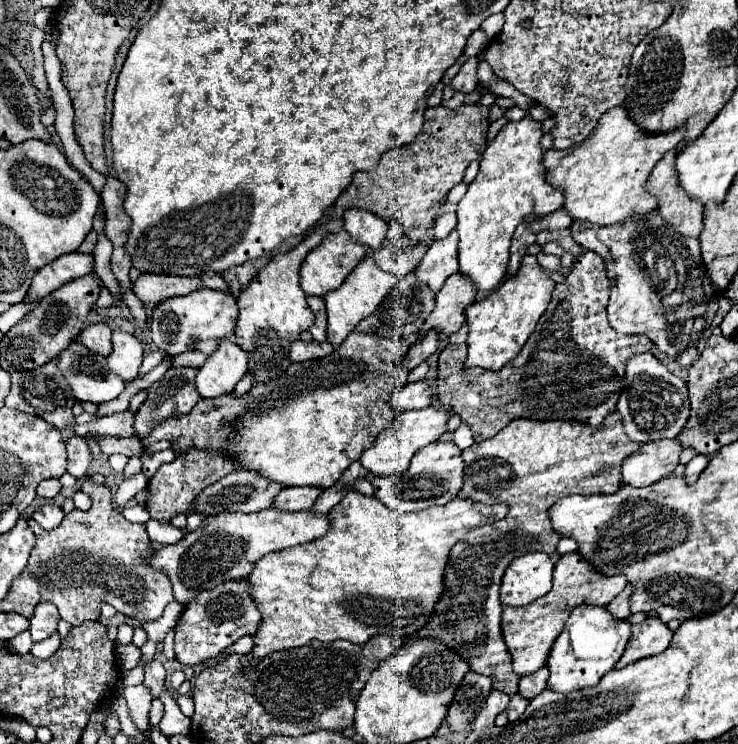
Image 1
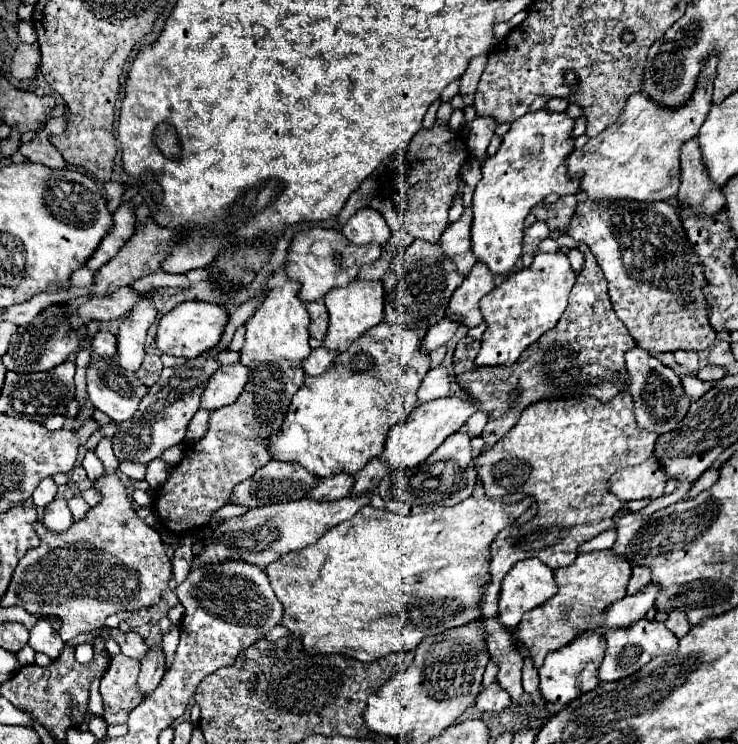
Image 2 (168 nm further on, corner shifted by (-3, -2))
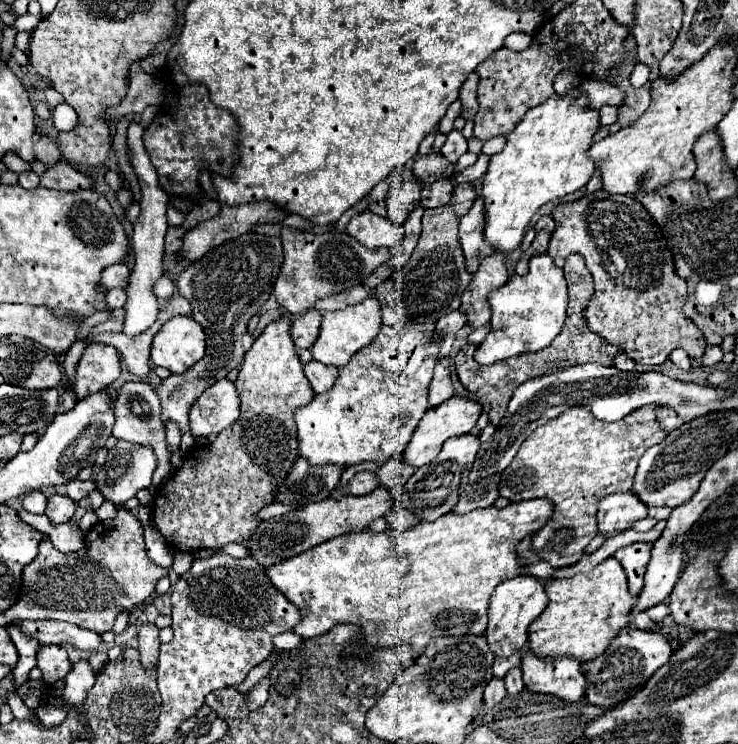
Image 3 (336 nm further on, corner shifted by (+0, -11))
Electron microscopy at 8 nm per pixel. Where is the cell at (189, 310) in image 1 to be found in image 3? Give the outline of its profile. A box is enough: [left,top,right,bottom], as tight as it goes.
[151,317,205,373]

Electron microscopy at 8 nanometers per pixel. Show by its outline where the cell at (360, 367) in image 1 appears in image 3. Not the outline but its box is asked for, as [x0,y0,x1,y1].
[295,323,439,467]

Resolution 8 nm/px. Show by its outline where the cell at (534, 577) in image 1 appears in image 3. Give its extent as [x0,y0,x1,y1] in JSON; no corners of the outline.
[485,575,549,657]

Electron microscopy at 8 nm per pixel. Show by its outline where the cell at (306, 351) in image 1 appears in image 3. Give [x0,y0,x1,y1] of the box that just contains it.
[305,361,337,393]

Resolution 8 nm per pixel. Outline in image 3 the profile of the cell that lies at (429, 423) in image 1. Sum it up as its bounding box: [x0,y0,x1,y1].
[403,397,481,467]

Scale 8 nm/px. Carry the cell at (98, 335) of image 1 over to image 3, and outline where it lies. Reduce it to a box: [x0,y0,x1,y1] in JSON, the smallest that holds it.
[73,343,121,399]

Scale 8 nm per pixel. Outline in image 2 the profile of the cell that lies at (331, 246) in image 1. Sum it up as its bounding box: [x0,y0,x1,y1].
[286,228,382,302]

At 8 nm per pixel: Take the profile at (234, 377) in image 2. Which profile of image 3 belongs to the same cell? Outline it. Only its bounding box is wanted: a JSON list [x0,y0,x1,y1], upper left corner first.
[189,379,239,437]

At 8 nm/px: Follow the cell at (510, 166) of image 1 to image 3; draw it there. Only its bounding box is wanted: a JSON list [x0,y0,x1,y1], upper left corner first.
[481,87,601,255]

